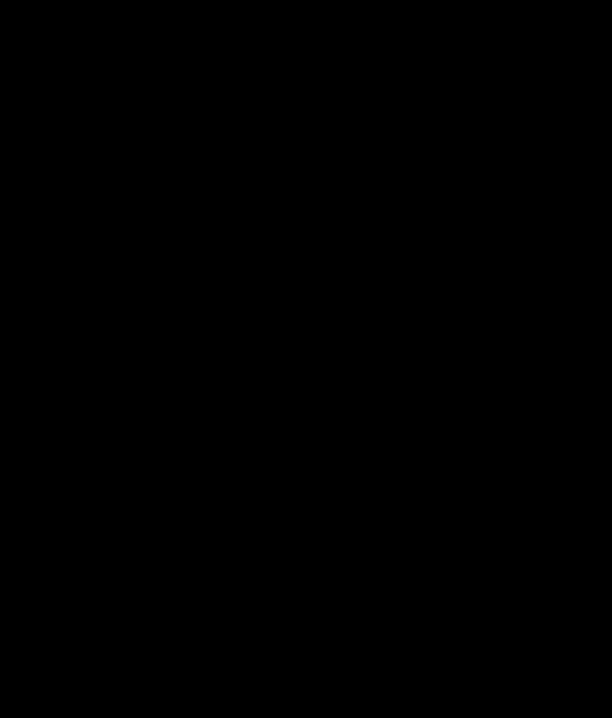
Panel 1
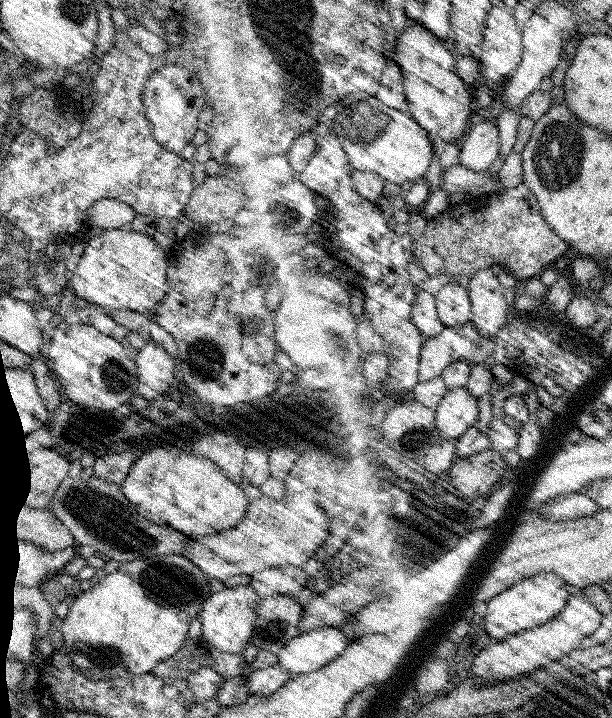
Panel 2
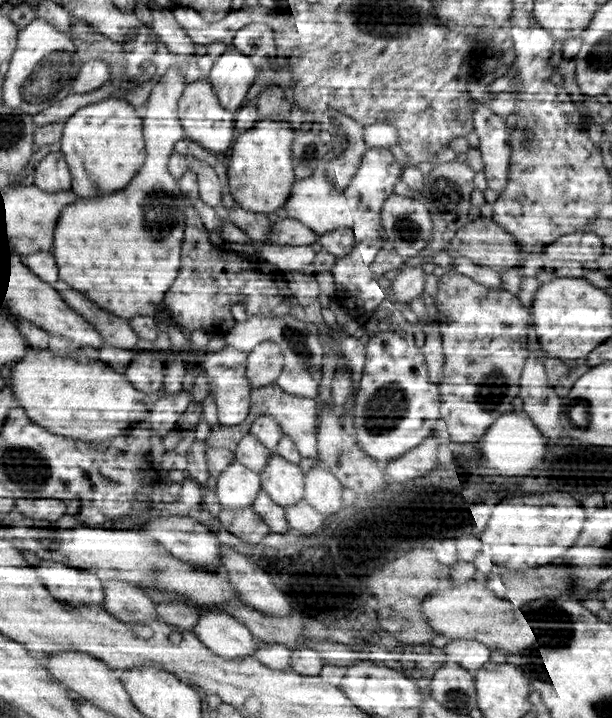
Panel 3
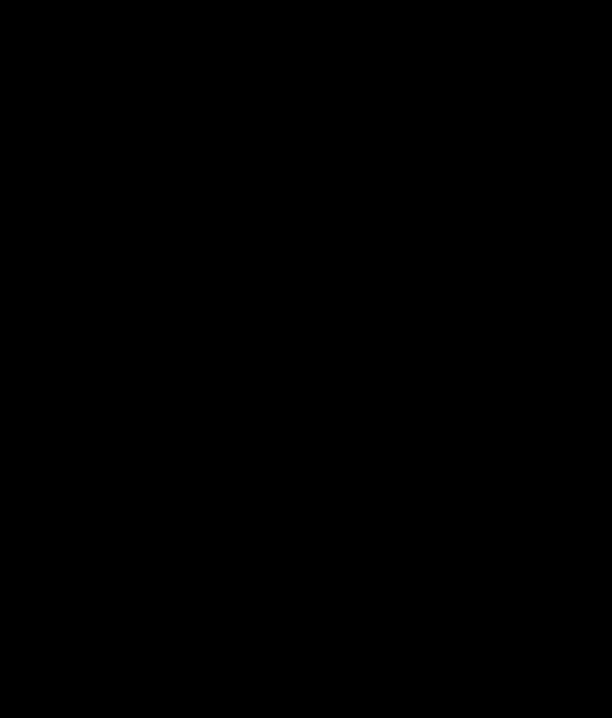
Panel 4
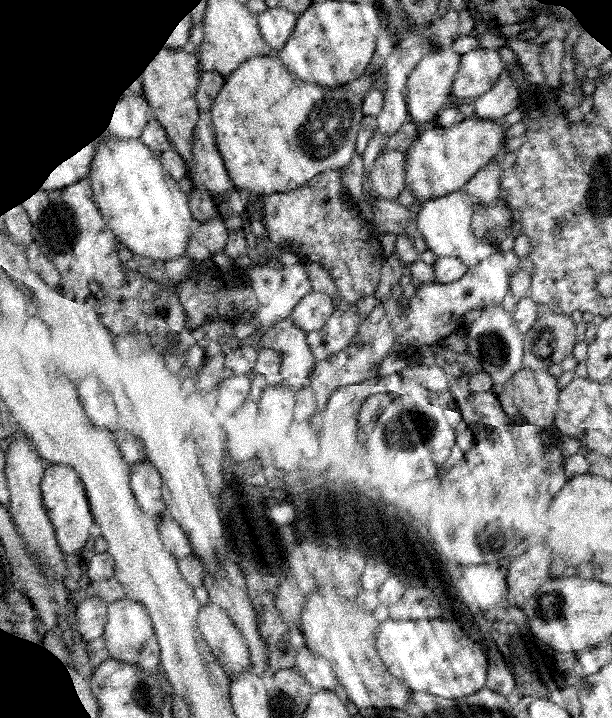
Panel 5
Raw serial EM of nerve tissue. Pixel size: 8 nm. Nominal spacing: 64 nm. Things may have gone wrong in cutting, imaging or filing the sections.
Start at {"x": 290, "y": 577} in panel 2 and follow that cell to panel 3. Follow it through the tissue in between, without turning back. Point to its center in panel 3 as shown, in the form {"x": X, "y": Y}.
{"x": 471, "y": 654}

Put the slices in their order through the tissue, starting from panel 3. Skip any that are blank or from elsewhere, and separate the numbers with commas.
3, 5, 2

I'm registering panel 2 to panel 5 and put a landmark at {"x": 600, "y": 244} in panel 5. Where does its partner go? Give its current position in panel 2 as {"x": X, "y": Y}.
{"x": 259, "y": 65}

